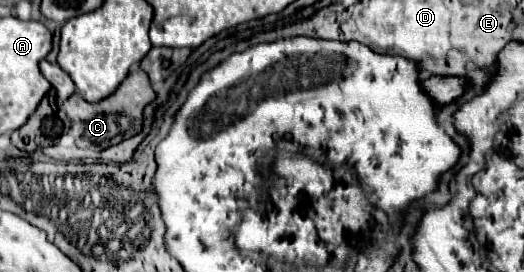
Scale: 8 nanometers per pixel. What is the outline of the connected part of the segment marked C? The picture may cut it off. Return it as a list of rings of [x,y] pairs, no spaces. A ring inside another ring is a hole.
[[[133,66],[131,72],[127,74],[127,78],[121,82],[121,86],[113,92],[113,96],[107,96],[101,102],[89,104],[79,94],[73,94],[61,104],[61,110],[67,114],[67,118],[71,122],[71,136],[75,138],[77,146],[99,152],[99,150],[105,150],[105,148],[119,144],[125,138],[131,138],[133,134],[137,134],[141,130],[143,106],[149,104],[153,98],[155,98],[155,92],[149,86],[147,74],[143,70],[139,70],[137,66]]]

